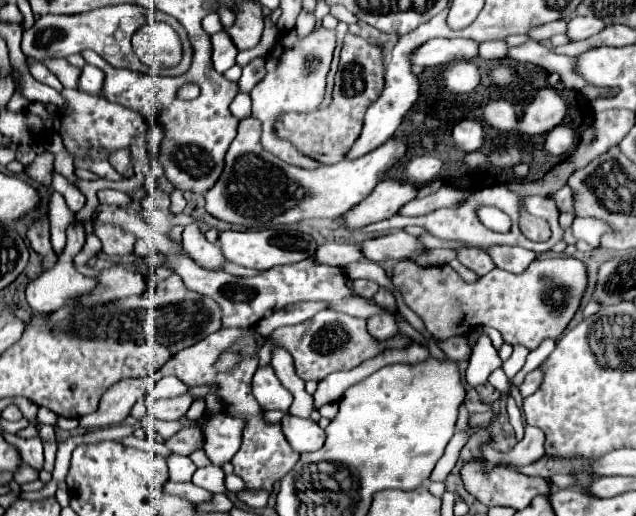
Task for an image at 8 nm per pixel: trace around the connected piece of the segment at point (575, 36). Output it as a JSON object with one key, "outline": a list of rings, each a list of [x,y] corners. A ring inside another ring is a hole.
{"outline":[[[571,17],[567,21],[567,37],[571,41],[579,41],[579,39],[587,39],[591,35],[595,35],[597,31],[601,31],[601,27],[605,27],[605,23],[601,23],[601,19],[597,17]]]}

